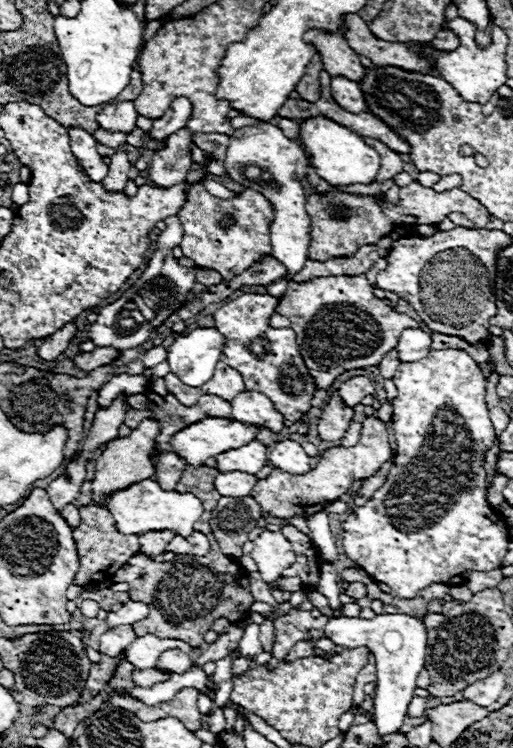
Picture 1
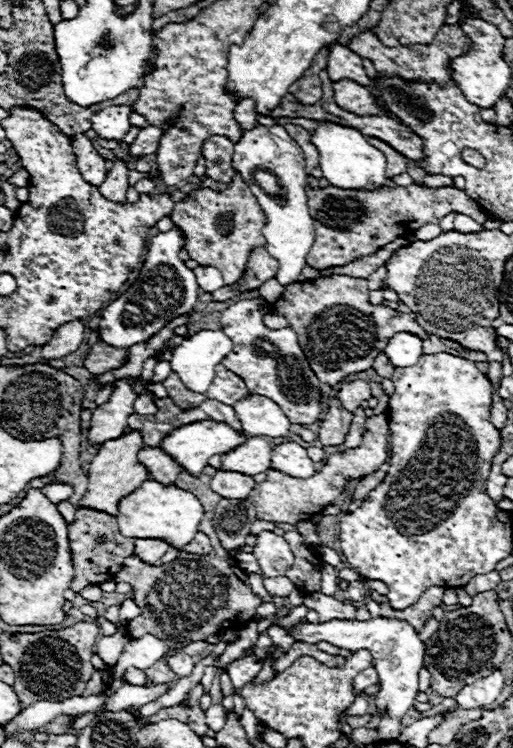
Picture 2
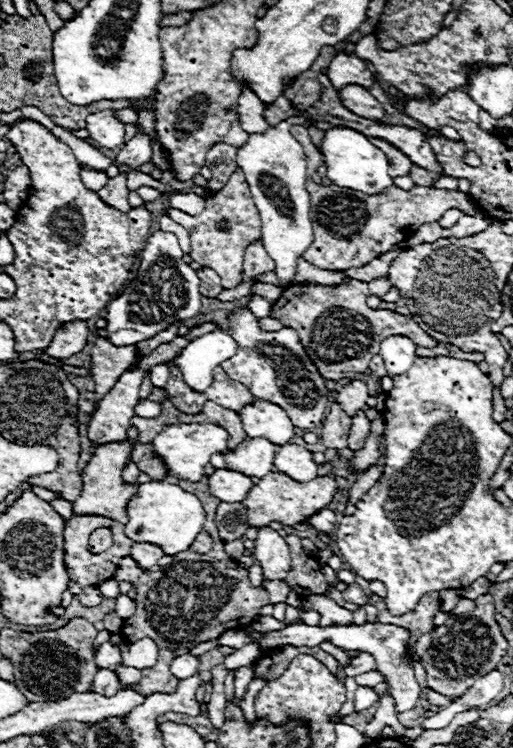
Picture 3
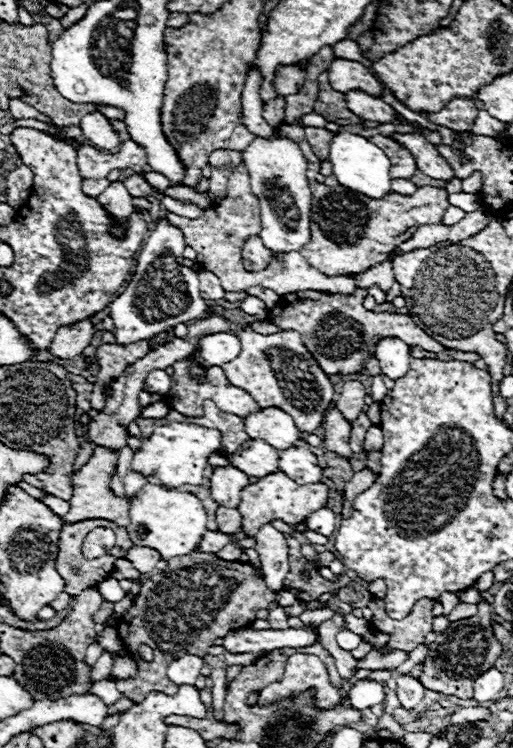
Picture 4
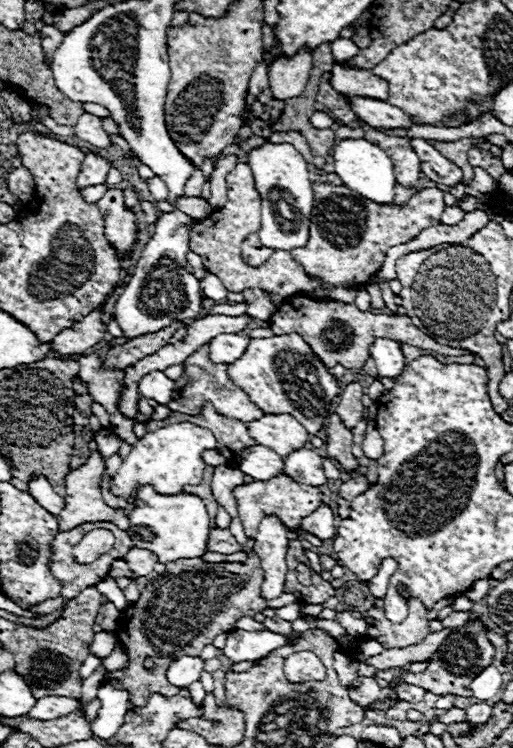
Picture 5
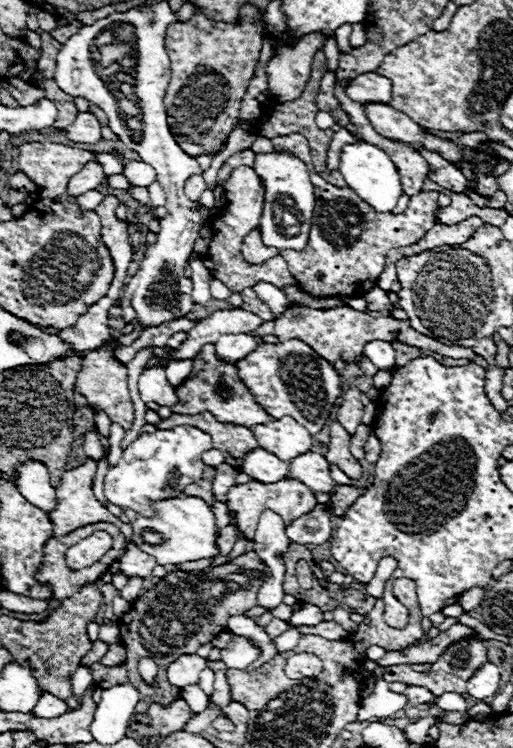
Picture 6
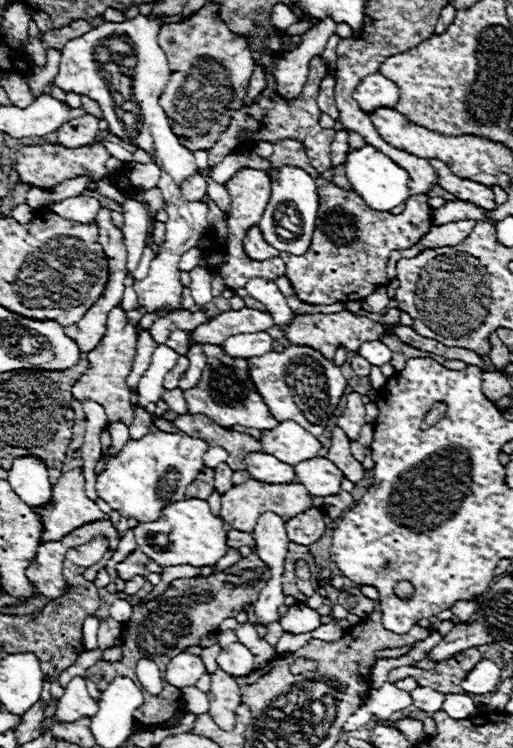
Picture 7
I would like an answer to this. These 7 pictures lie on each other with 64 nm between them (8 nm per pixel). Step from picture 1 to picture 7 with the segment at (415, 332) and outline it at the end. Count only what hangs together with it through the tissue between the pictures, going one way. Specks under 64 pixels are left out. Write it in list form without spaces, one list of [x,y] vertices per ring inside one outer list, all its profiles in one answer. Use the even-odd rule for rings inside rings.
[[[372,340],[372,342],[364,342],[364,346],[360,346],[358,350],[360,356],[364,356],[372,366],[384,366],[392,360],[392,352],[386,344],[382,344],[380,340]]]

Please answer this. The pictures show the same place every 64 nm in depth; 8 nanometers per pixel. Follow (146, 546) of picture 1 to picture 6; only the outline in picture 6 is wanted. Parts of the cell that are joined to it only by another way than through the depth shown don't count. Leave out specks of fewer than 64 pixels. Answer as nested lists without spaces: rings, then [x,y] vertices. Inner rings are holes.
[[[130,546],[124,554],[124,558],[120,558],[120,564],[122,564],[122,572],[132,578],[132,576],[138,576],[138,578],[146,578],[152,574],[152,568],[156,566],[156,560],[142,552],[140,548],[136,546]]]

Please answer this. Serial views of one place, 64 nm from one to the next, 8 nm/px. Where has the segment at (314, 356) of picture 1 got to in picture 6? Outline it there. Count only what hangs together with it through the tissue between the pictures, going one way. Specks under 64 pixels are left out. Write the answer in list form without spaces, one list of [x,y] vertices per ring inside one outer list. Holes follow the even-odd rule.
[[[292,304],[284,310],[284,314],[280,318],[274,320],[274,336],[278,340],[300,338],[302,342],[312,346],[312,350],[316,350],[316,354],[320,354],[330,364],[334,364],[338,358],[342,358],[346,364],[362,360],[364,358],[364,346],[372,340],[404,342],[408,346],[416,346],[420,350],[432,350],[432,352],[438,352],[438,354],[450,356],[450,358],[470,358],[470,360],[476,358],[476,352],[470,350],[470,348],[440,344],[438,340],[428,338],[428,336],[416,332],[412,326],[406,326],[406,324],[410,324],[410,322],[408,320],[396,320],[392,316],[372,318],[366,312],[358,312],[350,306],[316,310],[316,308],[308,308],[308,306],[302,306],[302,304]]]

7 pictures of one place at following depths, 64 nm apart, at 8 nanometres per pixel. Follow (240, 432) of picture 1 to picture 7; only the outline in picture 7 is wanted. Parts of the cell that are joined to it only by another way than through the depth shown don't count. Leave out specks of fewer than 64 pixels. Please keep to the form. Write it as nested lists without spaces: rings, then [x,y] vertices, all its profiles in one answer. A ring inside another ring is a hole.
[[[158,430],[156,434],[146,434],[140,440],[128,440],[120,456],[110,458],[106,470],[96,478],[96,492],[124,518],[134,516],[140,522],[154,522],[168,502],[186,498],[186,486],[204,470],[202,454],[208,448],[208,442],[192,438],[182,430],[176,434]]]

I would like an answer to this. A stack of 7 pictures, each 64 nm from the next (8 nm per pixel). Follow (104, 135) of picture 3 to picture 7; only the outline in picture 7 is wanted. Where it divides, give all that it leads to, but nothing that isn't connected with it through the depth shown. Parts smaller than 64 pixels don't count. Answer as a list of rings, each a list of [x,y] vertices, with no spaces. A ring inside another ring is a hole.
[[[84,114],[80,118],[70,120],[58,130],[58,142],[66,148],[78,148],[92,144],[98,136],[98,118],[92,114]]]

